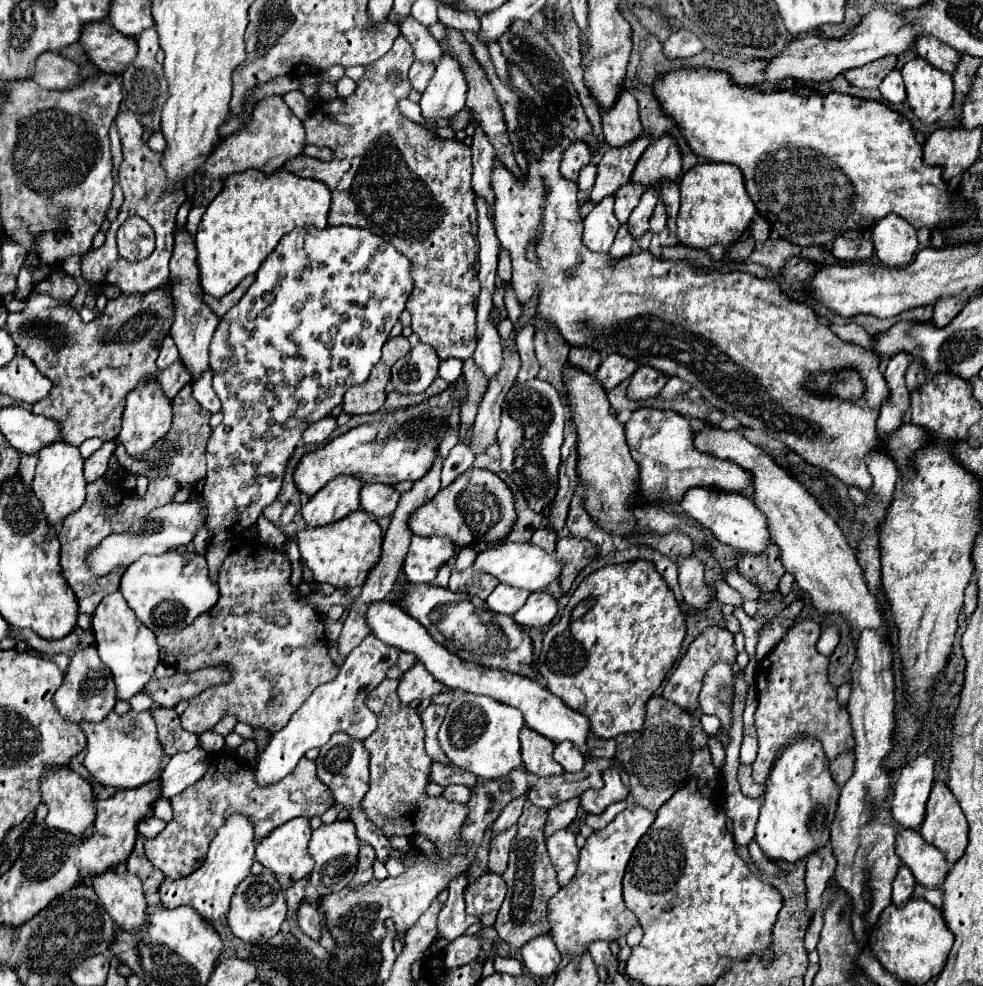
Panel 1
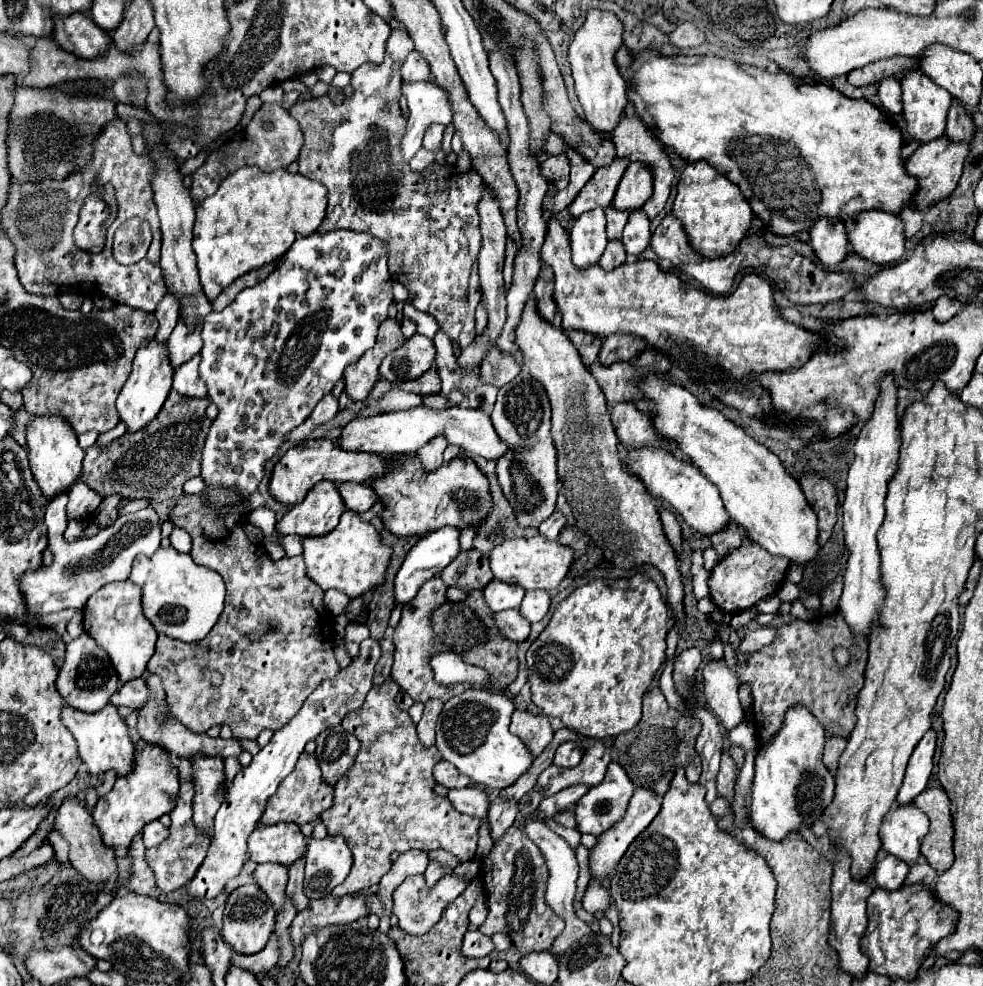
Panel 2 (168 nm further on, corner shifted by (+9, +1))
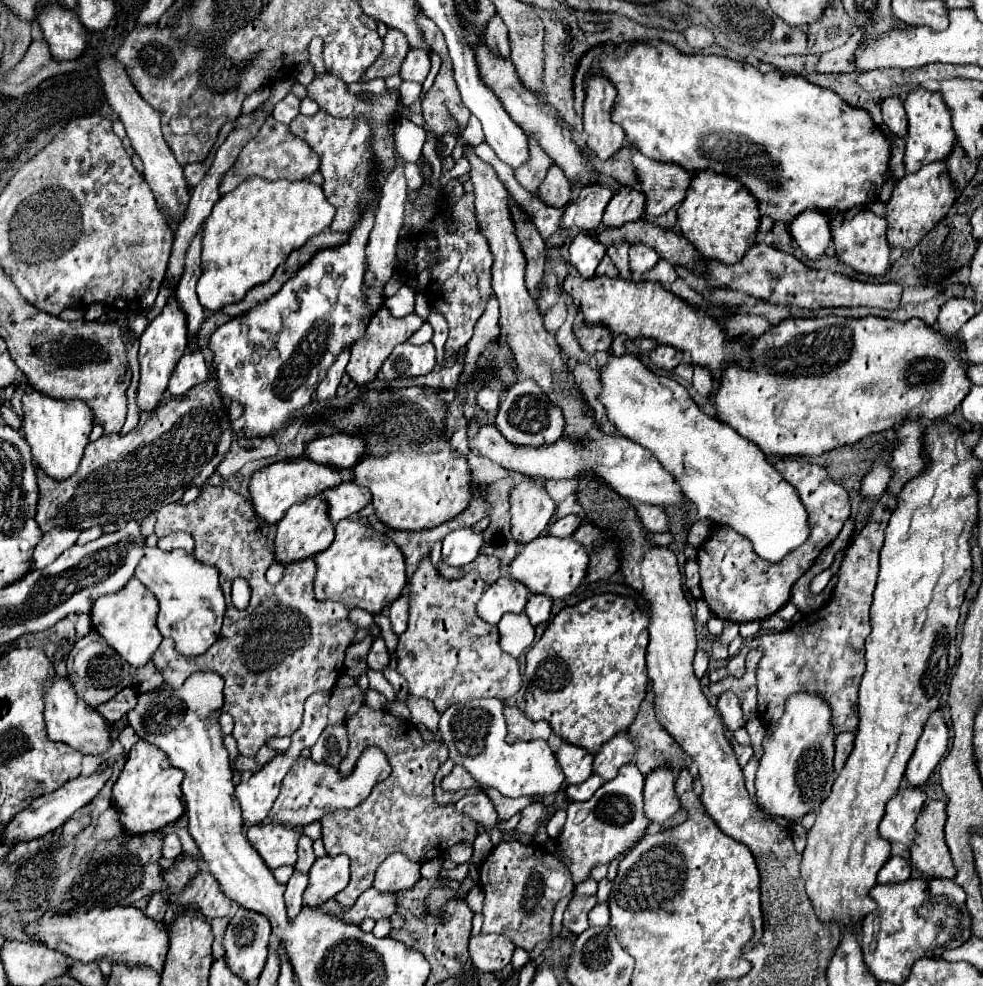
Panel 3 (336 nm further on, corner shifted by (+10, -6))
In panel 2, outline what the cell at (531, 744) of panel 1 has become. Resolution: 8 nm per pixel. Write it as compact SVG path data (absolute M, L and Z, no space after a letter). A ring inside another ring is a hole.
M514 710L510 732L518 736L534 752L534 756L542 754L554 734L548 718L542 714L532 714L530 710Z

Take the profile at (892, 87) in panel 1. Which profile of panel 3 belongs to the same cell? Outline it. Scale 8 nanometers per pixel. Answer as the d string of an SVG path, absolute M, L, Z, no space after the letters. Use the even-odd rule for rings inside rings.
M897 95L893 97L887 97L883 103L881 103L881 113L883 113L883 121L885 125L897 133L897 135L905 135L907 133L907 115L905 115L905 109L903 109L903 103Z

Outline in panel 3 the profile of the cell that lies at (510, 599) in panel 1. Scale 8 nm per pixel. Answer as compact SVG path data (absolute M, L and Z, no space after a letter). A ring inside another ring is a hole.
M505 575L485 589L481 601L477 603L477 613L487 623L497 623L505 613L521 613L525 603L527 587Z

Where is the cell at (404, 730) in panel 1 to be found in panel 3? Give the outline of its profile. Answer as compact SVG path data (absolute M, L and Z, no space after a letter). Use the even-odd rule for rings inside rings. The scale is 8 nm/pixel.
M361 705L361 709L347 721L347 733L349 733L349 743L351 745L349 745L347 757L341 761L341 767L339 767L341 777L351 775L359 755L367 747L379 747L387 755L393 773L383 783L377 783L373 787L371 795L361 805L357 805L353 809L339 809L335 813L325 815L319 821L321 823L321 839L325 843L327 855L345 853L351 859L351 881L335 897L339 901L339 905L343 905L343 907L351 907L357 901L357 897L373 885L373 877L375 877L377 867L391 853L399 851L399 853L405 853L415 863L425 863L429 859L435 859L437 853L441 857L447 849L451 849L455 845L461 845L461 843L463 845L473 845L473 841L477 837L477 823L473 819L469 819L467 815L459 813L453 805L451 807L443 807L443 805L437 805L435 799L433 799L433 779L435 779L435 773L437 773L439 765L447 761L447 747L445 747L445 743L441 743L441 741L425 741L419 735L419 731L417 731L417 727L413 723L403 723L397 717L393 717L391 713L387 713L383 709L379 709L379 711L371 709L369 705Z

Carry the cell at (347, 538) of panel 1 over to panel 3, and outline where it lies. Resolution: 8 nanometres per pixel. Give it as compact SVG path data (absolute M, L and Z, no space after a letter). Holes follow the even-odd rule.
M339 521L335 527L335 541L329 549L315 555L315 563L315 597L319 601L339 601L349 609L359 607L369 613L379 613L385 603L401 595L407 583L405 559L399 547L391 539L381 533L375 533L369 525L361 521Z

